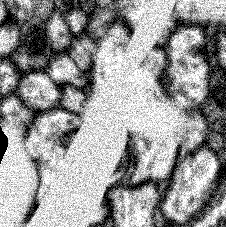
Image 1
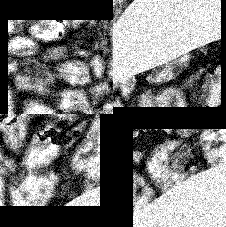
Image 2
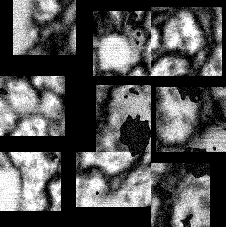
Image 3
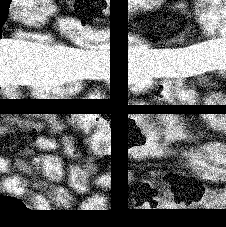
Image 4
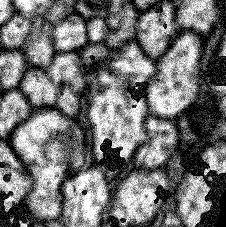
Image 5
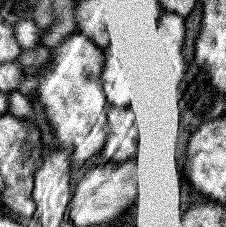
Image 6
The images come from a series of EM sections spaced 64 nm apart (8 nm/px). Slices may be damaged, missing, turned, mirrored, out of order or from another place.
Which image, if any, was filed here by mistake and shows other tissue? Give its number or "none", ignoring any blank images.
none

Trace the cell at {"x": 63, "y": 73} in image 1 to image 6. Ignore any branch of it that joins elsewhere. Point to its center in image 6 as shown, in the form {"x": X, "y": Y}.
{"x": 7, "y": 77}

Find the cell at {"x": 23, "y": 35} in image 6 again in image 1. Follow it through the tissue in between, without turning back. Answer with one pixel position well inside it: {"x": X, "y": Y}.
{"x": 77, "y": 20}

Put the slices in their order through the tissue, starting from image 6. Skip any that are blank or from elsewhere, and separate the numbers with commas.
6, 4, 5, 2, 3, 1

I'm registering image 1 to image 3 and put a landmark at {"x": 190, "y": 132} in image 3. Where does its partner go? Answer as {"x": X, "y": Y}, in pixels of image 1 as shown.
{"x": 200, "y": 94}

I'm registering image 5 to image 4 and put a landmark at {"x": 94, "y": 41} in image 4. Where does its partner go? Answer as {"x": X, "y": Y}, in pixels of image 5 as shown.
{"x": 175, "y": 69}

